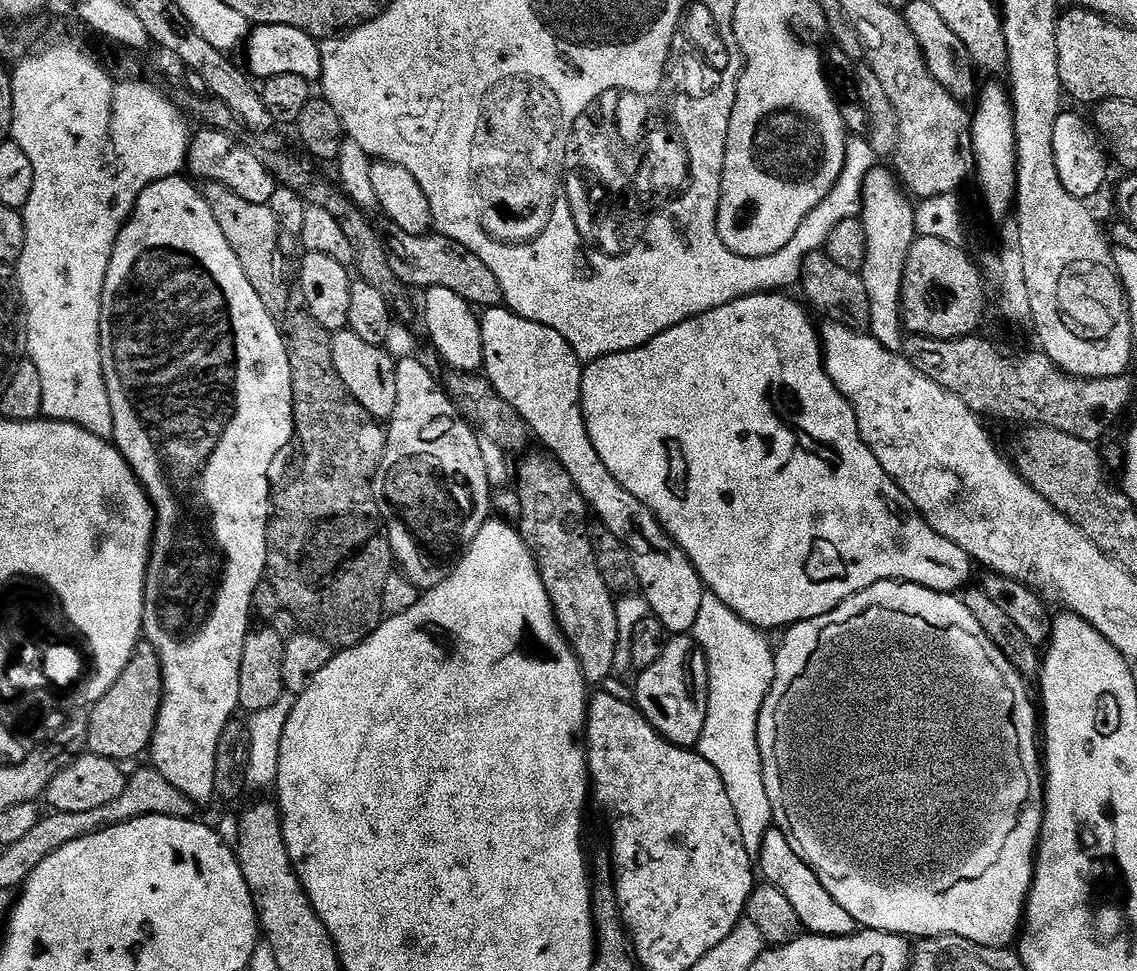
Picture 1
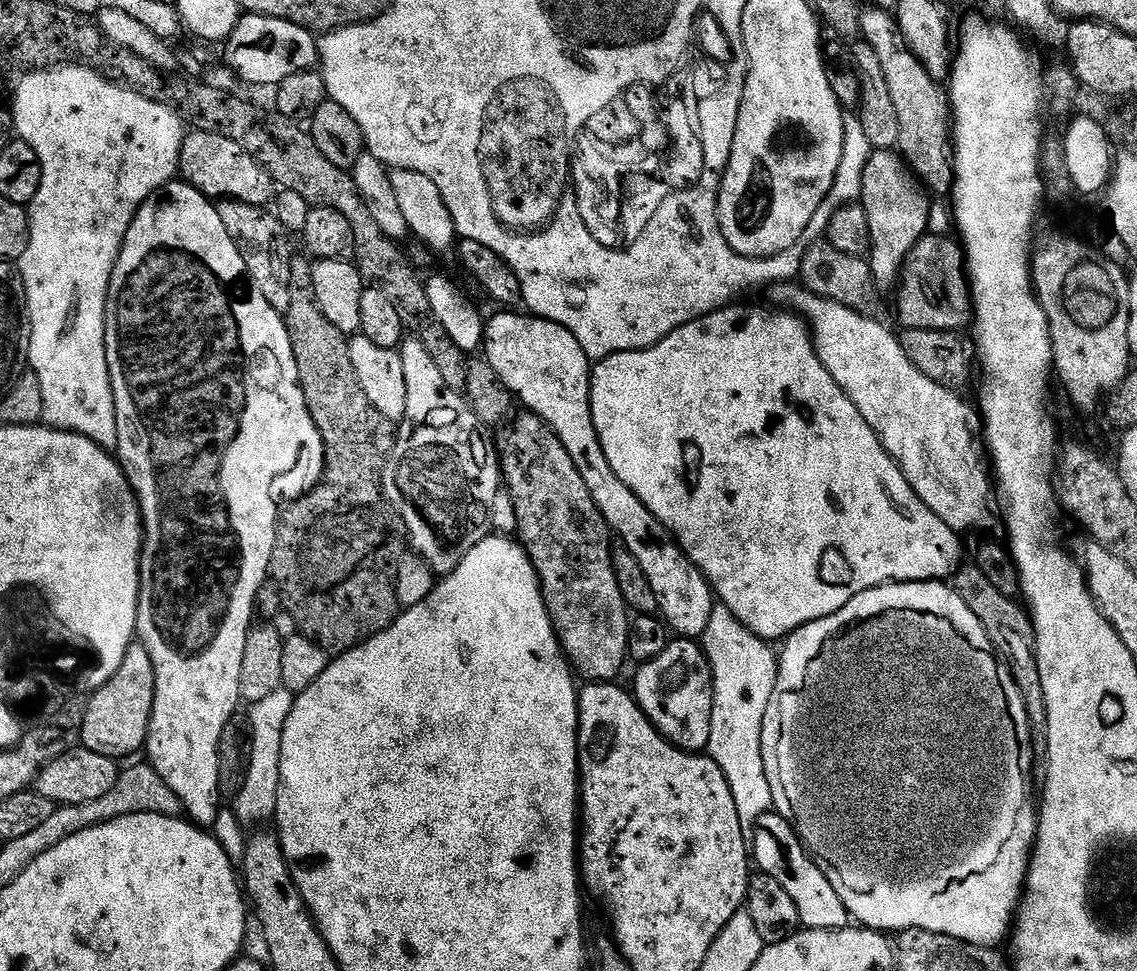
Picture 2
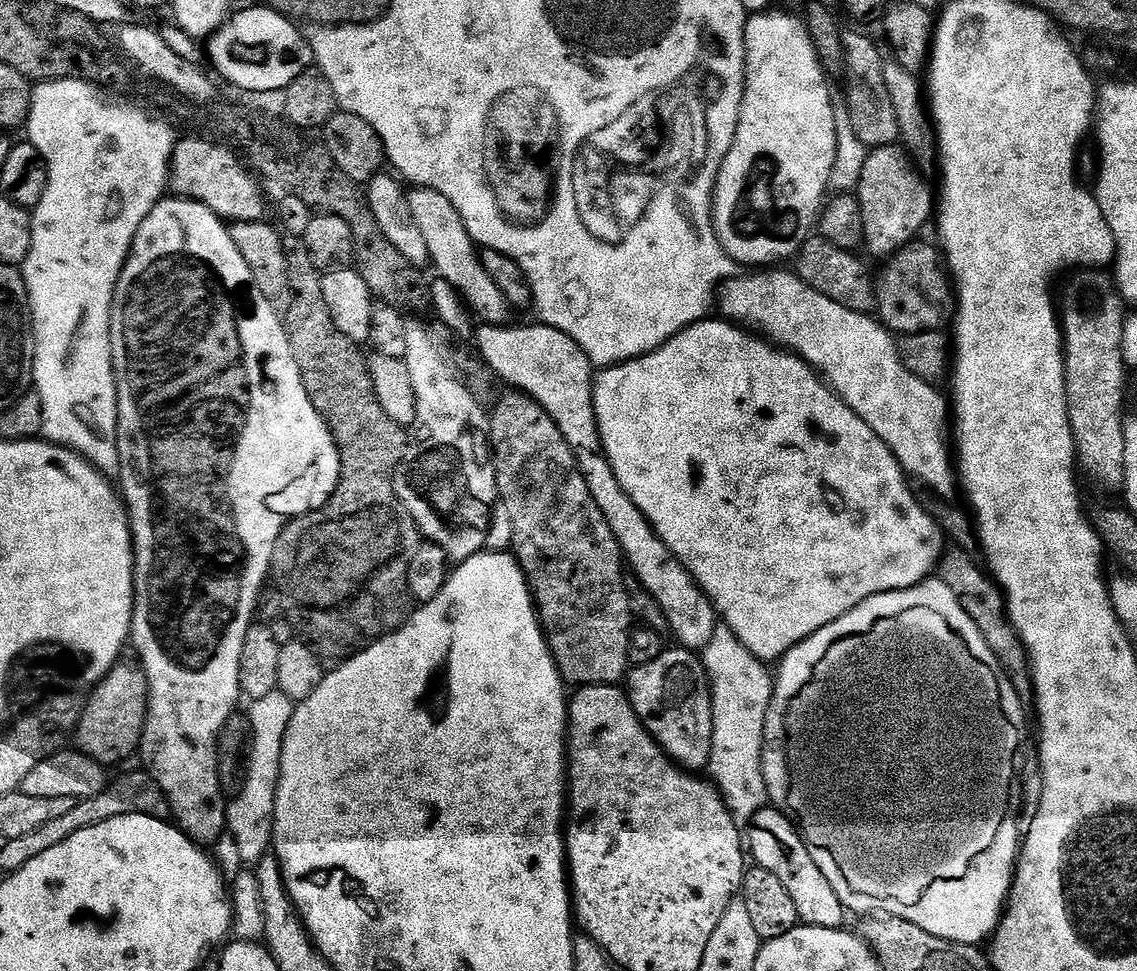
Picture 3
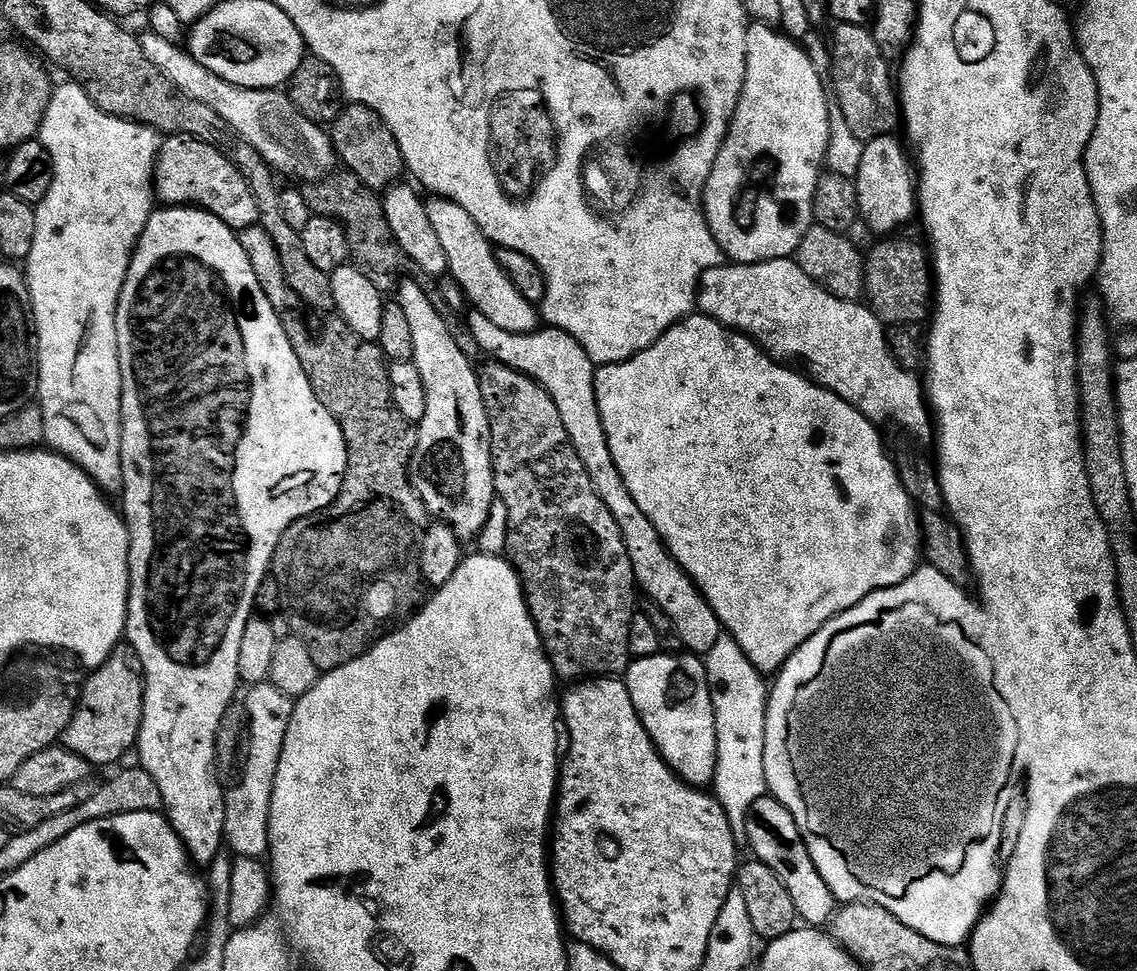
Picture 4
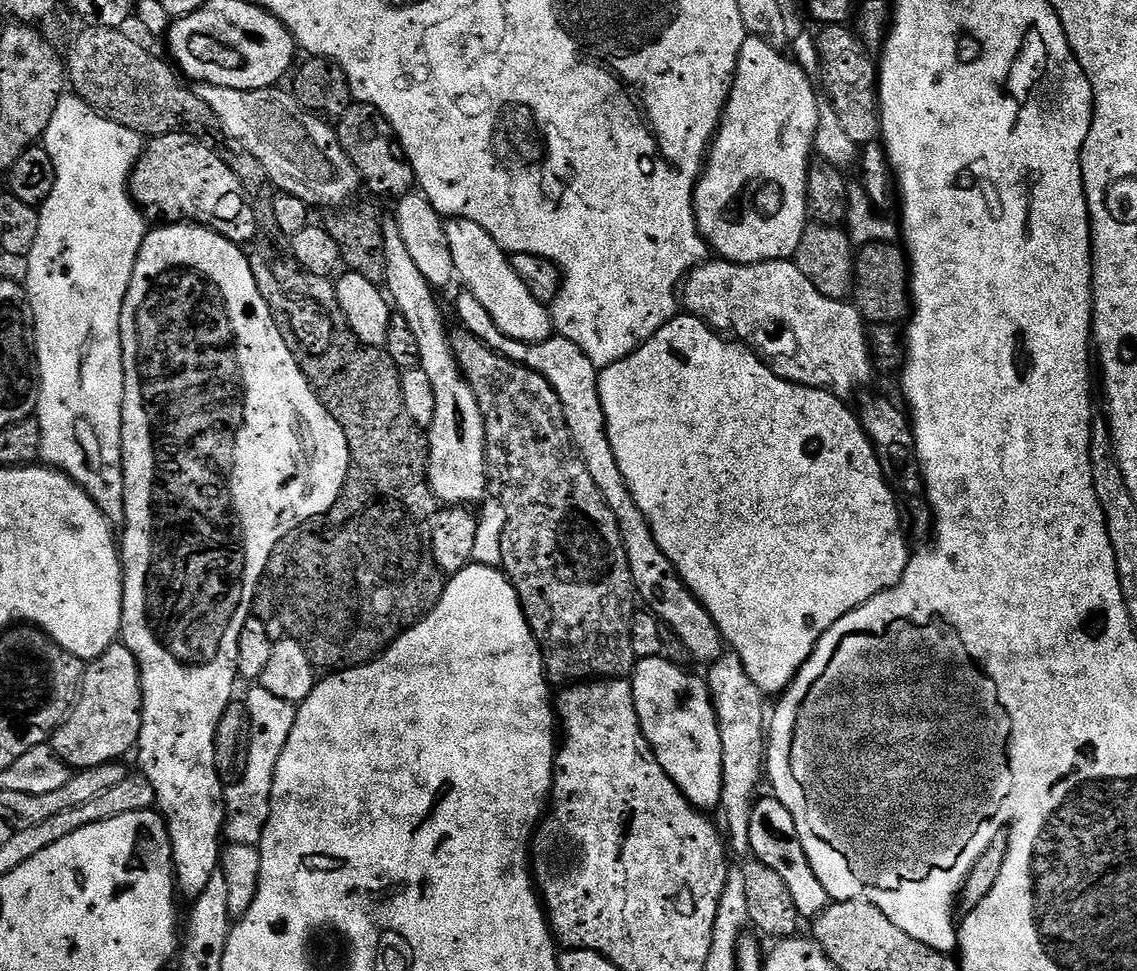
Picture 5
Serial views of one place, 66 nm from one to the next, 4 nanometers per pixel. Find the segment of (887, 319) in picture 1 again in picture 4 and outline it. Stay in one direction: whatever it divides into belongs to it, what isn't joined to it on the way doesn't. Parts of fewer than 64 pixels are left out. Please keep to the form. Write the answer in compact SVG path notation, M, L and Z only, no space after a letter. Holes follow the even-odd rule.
M889 134L867 141L862 150L862 162L858 165L858 174L854 177L860 207L859 219L876 235L876 238L888 238L899 233L896 232L899 228L906 227L918 216L914 166L909 153L908 156L904 153L905 145L903 143L900 145L896 138L895 135Z

